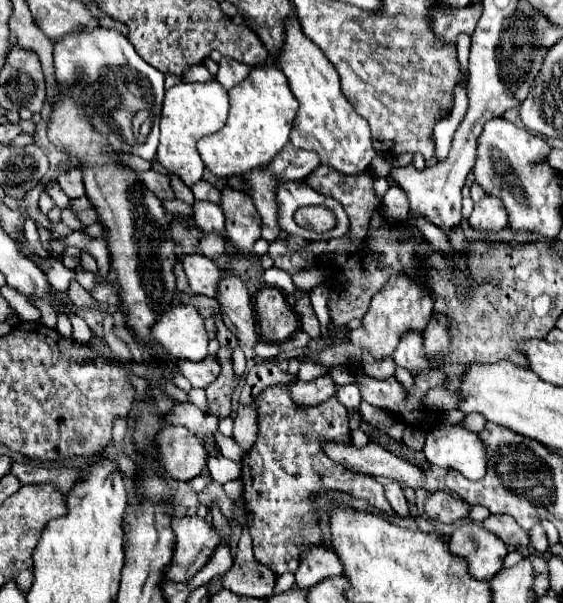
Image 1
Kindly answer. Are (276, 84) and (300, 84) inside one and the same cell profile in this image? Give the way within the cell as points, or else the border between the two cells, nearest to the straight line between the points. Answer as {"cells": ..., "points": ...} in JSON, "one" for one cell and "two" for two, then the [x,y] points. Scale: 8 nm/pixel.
{"cells":"two","points":[[270,62],[276,68],[283,71],[289,87],[300,105],[297,116],[293,121],[290,142]]}

